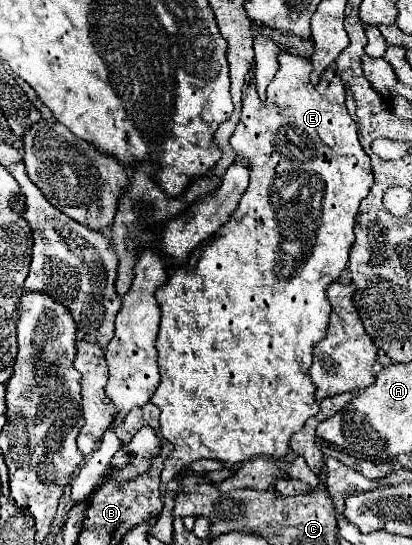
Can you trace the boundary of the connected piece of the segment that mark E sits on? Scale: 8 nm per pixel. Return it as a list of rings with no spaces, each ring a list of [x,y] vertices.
[[[279,53],[279,71],[271,85],[267,87],[267,99],[261,101],[257,95],[257,89],[253,85],[253,71],[247,79],[247,89],[243,93],[243,113],[237,123],[235,133],[231,135],[229,143],[235,151],[235,161],[247,161],[249,165],[249,185],[245,193],[239,199],[237,209],[229,217],[227,223],[221,225],[221,229],[213,235],[213,239],[207,245],[199,245],[191,251],[187,263],[173,263],[171,257],[161,255],[167,261],[167,281],[161,285],[155,293],[155,299],[161,307],[161,323],[159,323],[159,335],[157,335],[157,363],[161,373],[161,383],[155,389],[151,403],[155,403],[161,409],[159,425],[161,435],[175,445],[173,453],[165,459],[165,467],[161,473],[161,485],[167,485],[171,477],[181,471],[183,467],[191,465],[197,459],[219,459],[223,463],[241,463],[245,459],[251,459],[253,455],[273,455],[281,457],[287,453],[289,439],[293,433],[301,431],[305,421],[313,417],[319,411],[319,405],[313,397],[315,385],[311,383],[309,367],[313,359],[313,347],[317,341],[321,341],[329,329],[329,313],[331,305],[325,297],[327,287],[341,277],[341,273],[347,267],[349,249],[355,243],[353,227],[355,227],[355,215],[359,209],[361,199],[369,193],[374,183],[369,155],[363,151],[359,139],[357,139],[357,123],[351,119],[345,107],[345,89],[341,83],[341,77],[335,69],[325,69],[321,75],[319,85],[313,85],[309,81],[311,73],[311,61],[293,53]]]

